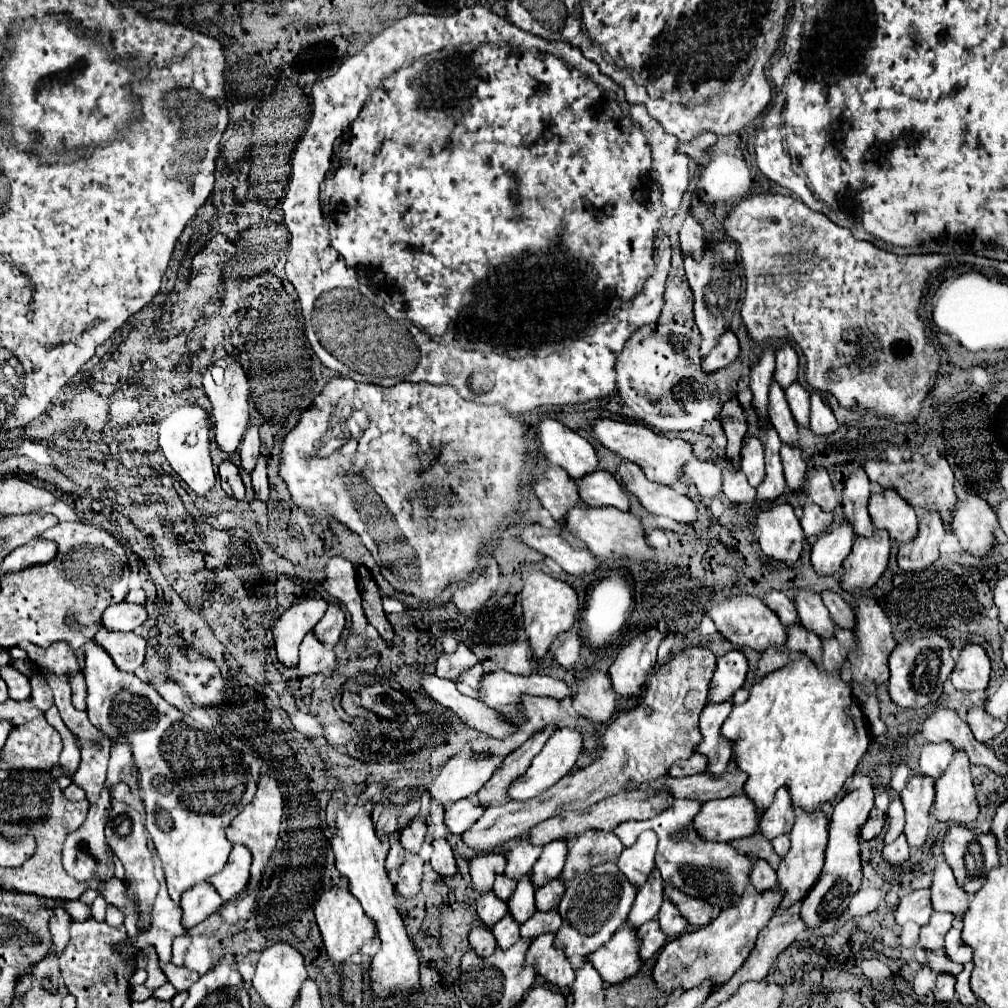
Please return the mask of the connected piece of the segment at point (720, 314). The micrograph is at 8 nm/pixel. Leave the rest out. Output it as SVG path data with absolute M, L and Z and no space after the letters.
M724 240L712 246L706 246L704 258L700 262L692 260L690 256L684 258L686 278L694 294L694 316L702 334L702 344L700 344L702 358L714 348L714 344L718 344L718 338L722 336L722 332L730 330L730 320L740 298L742 280L740 280L740 268L736 262L736 248L738 246L734 240Z

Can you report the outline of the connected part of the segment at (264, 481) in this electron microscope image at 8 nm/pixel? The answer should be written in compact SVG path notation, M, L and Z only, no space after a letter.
M260 456L258 458L258 464L254 468L254 472L250 474L252 476L252 488L254 488L254 494L266 502L270 492L268 492L268 476L266 476L266 456Z

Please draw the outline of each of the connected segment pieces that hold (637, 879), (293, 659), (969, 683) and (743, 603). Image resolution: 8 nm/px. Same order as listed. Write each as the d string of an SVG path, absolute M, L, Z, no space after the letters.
M646 830L640 834L638 842L630 848L624 848L624 852L618 858L618 868L620 872L640 888L652 874L654 870L654 854L656 854L656 834L652 830Z
M302 598L296 606L290 606L272 626L274 646L278 662L286 668L298 666L298 646L308 632L314 630L324 616L328 604L322 598Z
M968 644L960 652L960 658L956 660L956 666L950 674L954 688L960 692L984 690L988 686L988 678L990 678L988 654L980 644Z
M730 596L720 602L708 612L708 616L716 622L720 634L724 634L736 646L748 646L756 652L764 652L768 646L784 646L786 644L786 628L780 624L778 616L758 598L754 596Z

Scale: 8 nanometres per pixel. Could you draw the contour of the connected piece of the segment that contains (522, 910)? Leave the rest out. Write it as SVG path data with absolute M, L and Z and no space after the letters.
M524 876L524 878L518 882L516 892L514 892L512 898L508 900L508 914L512 914L518 924L524 924L534 912L536 912L534 886L532 886L532 882L530 882L530 876Z

